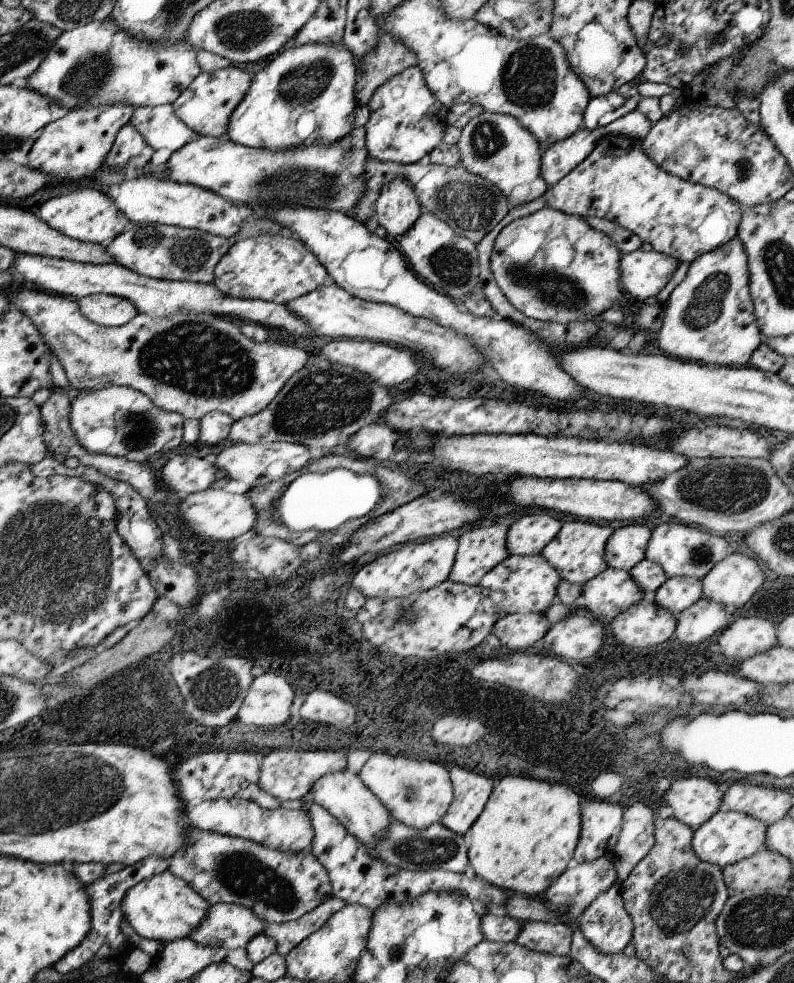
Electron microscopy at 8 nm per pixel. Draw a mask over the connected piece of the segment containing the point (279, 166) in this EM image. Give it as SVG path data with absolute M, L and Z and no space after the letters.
M353 128L343 140L327 148L295 148L287 152L269 152L245 148L229 138L201 136L195 142L175 150L167 160L167 176L175 184L199 186L237 206L257 204L273 208L317 208L347 212L365 196L365 128Z

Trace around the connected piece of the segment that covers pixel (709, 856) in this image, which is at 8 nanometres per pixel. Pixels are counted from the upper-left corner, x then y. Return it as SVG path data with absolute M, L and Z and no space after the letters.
M715 812L711 816L711 820L707 820L697 830L693 830L691 848L701 862L713 864L723 870L723 868L759 852L759 848L763 848L763 844L765 844L765 832L767 832L767 824L763 824L751 816L737 814L737 812Z

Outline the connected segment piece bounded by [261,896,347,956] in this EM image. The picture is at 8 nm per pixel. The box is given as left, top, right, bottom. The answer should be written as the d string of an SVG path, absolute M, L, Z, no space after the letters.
M327 896L327 900L323 904L319 904L311 912L303 914L299 920L287 922L287 924L265 924L261 934L267 934L269 938L275 940L277 954L287 956L299 942L303 942L307 936L317 932L335 912L343 910L343 906L347 906L347 904L341 898Z

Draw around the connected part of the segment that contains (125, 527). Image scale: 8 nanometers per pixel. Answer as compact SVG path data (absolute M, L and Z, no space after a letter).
M45 456L41 462L37 462L35 466L31 466L31 472L39 478L49 478L51 474L53 476L69 476L69 478L79 478L83 482L89 482L93 486L101 486L105 492L111 494L113 502L115 502L115 510L117 510L117 534L121 536L123 542L127 542L127 546L131 548L131 552L137 556L137 560L141 558L149 558L151 562L161 558L163 552L161 552L161 532L157 528L157 524L151 520L149 512L147 512L147 506L145 506L145 498L141 498L137 494L137 490L125 482L119 482L119 480L113 480L109 476L101 476L99 470L95 468L87 468L87 466L77 466L75 470L71 468L65 468L61 462L53 460L53 456Z

